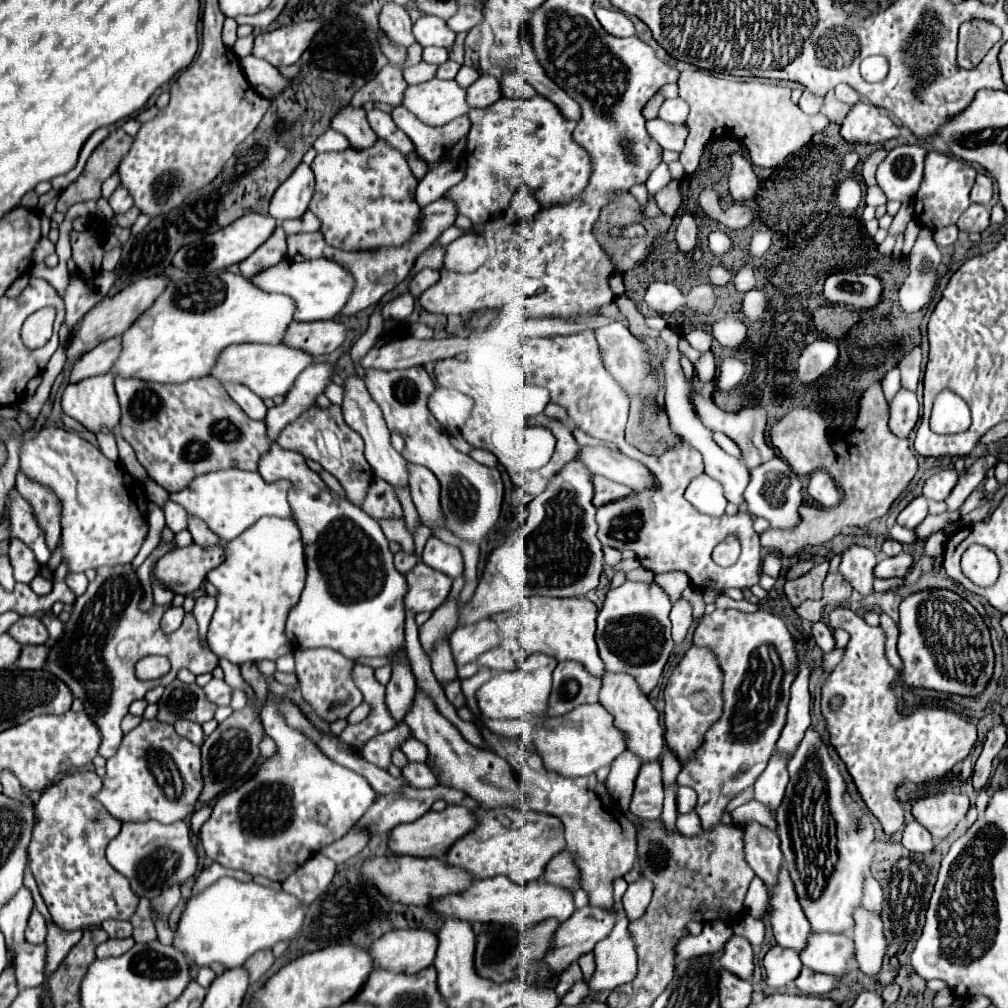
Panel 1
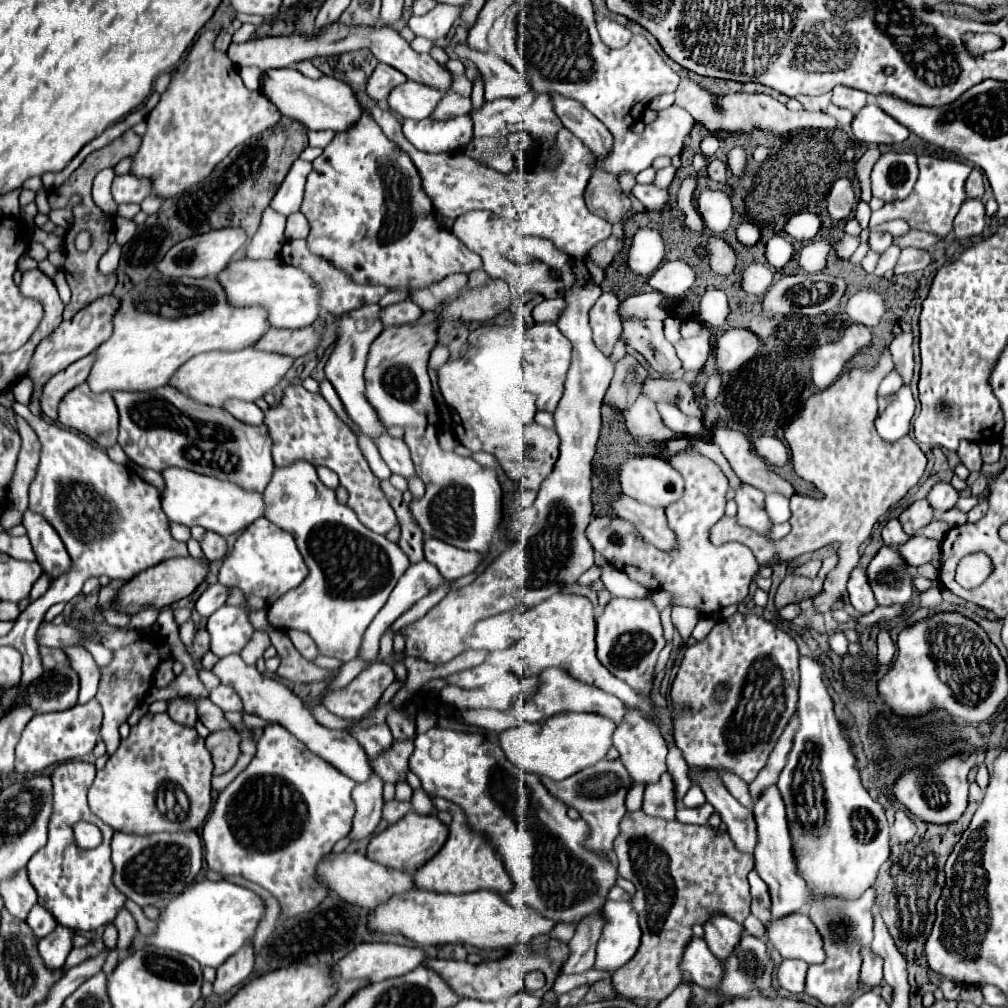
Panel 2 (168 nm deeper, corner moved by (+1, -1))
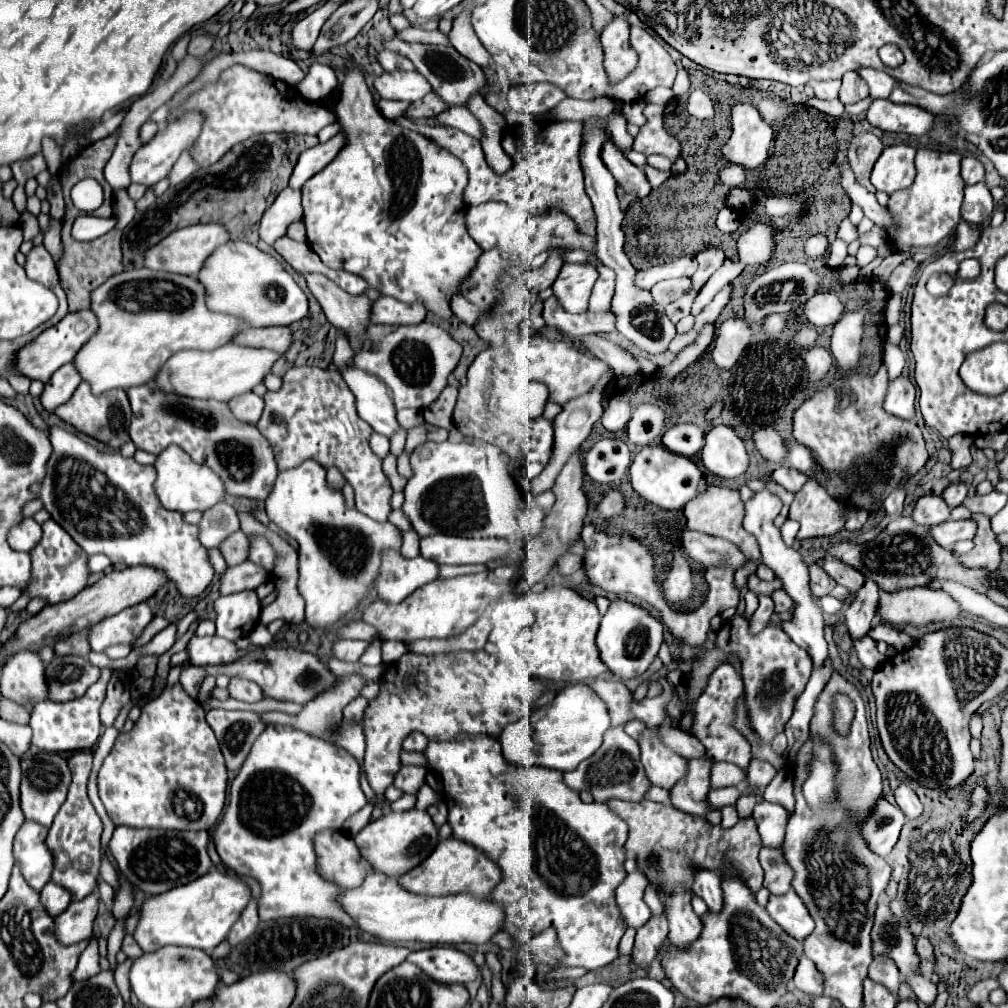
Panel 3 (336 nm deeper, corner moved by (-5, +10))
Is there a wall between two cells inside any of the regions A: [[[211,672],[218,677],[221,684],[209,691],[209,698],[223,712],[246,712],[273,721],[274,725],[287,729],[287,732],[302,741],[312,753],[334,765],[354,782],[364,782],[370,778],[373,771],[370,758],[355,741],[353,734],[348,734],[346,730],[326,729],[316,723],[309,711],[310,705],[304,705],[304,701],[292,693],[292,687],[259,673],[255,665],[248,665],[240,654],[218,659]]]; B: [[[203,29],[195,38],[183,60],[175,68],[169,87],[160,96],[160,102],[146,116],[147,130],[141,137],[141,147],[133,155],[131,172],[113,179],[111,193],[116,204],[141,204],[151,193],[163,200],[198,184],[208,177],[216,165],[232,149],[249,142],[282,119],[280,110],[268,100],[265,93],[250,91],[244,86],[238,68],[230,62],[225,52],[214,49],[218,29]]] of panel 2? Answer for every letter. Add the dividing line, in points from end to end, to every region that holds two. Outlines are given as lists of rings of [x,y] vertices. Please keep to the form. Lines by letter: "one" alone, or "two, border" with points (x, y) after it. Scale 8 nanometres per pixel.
A: two, border (220, 684), (226, 684), (239, 696), (243, 711)
B: two, border (131, 172), (138, 176), (148, 177), (152, 181), (152, 192)

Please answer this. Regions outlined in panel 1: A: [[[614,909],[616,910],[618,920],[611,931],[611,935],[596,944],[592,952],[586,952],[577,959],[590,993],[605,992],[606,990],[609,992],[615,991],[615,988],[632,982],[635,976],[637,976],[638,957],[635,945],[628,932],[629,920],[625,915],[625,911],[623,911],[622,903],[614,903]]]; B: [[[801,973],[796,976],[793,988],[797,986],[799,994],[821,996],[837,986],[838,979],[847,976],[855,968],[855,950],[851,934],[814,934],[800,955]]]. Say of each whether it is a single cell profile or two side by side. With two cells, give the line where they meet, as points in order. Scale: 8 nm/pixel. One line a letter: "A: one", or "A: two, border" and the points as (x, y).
A: two, border (592, 951), (595, 966), (585, 980)
B: two, border (802, 966), (805, 965), (820, 973), (833, 975), (838, 978)

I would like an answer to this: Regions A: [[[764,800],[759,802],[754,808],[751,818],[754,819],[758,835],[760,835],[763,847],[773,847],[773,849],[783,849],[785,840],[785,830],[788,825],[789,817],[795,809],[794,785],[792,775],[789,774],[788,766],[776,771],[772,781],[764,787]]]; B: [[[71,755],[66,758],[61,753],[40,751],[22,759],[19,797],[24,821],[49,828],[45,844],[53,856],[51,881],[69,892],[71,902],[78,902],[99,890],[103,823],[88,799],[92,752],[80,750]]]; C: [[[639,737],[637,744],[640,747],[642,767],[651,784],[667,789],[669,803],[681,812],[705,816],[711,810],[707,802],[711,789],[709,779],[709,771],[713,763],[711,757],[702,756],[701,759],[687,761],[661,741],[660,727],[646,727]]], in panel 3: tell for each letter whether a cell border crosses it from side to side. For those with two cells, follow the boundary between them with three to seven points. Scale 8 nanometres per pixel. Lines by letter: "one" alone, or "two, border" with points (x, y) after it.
A: two, border (764, 800), (780, 804), (790, 815)
B: two, border (67, 758), (66, 762), (70, 772), (69, 786), (64, 801), (55, 814), (49, 828)
C: two, border (687, 761), (686, 773), (667, 789)

